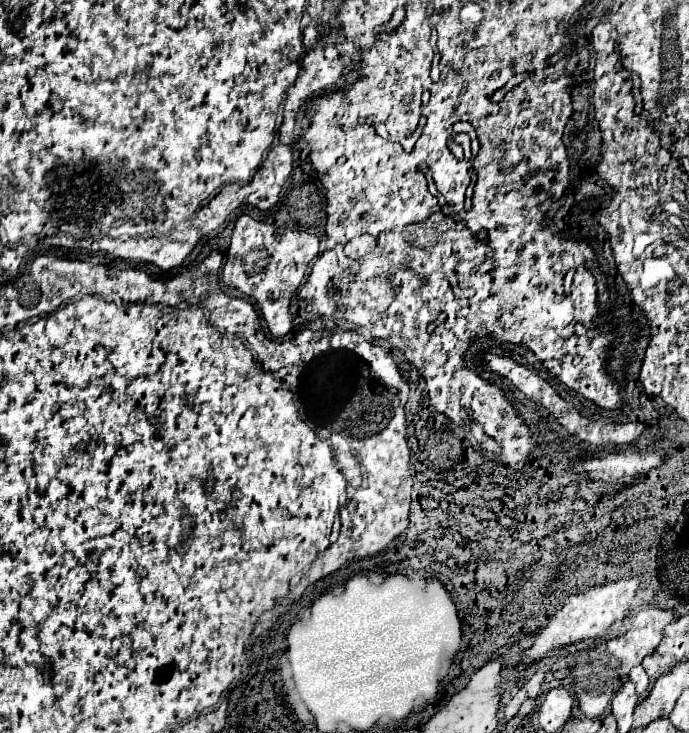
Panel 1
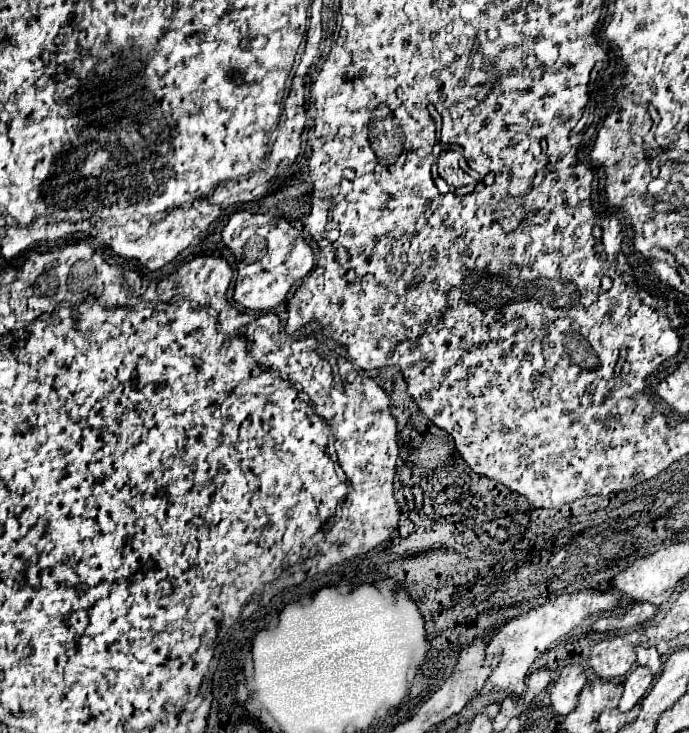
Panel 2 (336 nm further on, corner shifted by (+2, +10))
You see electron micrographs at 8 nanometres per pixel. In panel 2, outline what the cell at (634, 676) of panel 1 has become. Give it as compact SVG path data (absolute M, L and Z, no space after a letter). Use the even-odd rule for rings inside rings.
M636 647L636 655L638 655L638 665L648 667L652 673L660 671L660 655L654 647L644 649L644 647Z

